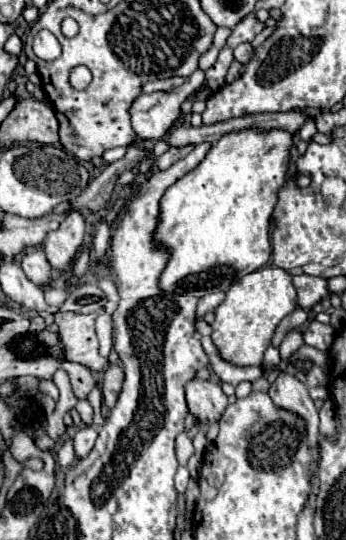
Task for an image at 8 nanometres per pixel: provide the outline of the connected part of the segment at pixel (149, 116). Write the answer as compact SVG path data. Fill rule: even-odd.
M197 69L181 87L163 93L139 95L131 105L131 123L141 139L163 139L175 121L181 119L181 103L195 93L205 81L205 73Z

